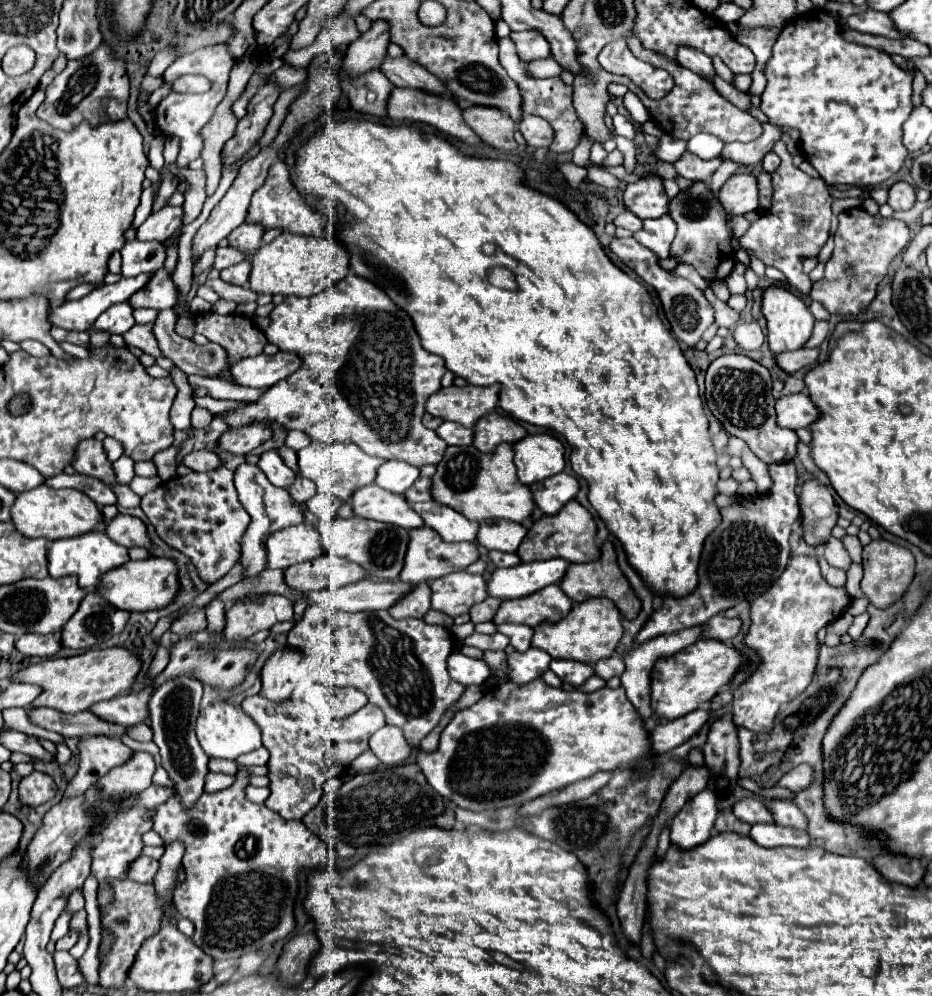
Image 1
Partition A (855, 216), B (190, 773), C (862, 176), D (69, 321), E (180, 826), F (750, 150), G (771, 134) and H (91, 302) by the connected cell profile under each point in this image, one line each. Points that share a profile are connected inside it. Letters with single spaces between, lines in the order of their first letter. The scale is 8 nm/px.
A
B
C
D H
E
F G

